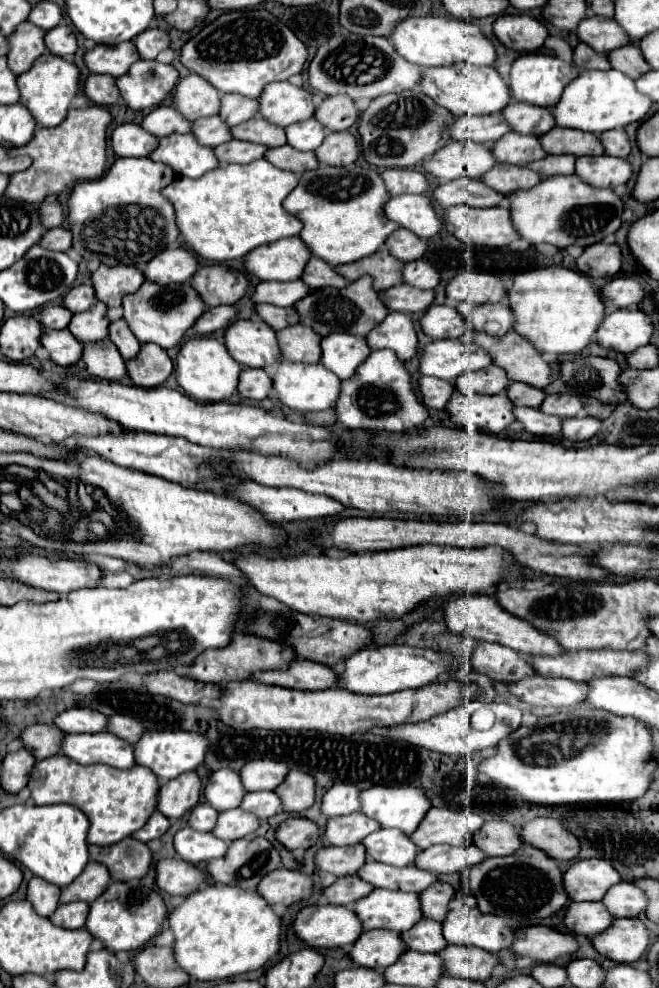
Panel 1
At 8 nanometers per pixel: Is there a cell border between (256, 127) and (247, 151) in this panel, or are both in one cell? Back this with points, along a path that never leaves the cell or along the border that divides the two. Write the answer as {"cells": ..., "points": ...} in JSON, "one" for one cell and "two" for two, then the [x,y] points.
{"cells":"two","points":[[232,139],[244,140],[255,144],[262,144],[263,146],[268,146],[268,148]]}

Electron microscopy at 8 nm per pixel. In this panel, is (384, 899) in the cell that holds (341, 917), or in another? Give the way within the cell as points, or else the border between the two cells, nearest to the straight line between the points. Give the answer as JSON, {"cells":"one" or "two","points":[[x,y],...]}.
{"cells":"two","points":[[350,907],[361,921],[364,931]]}

